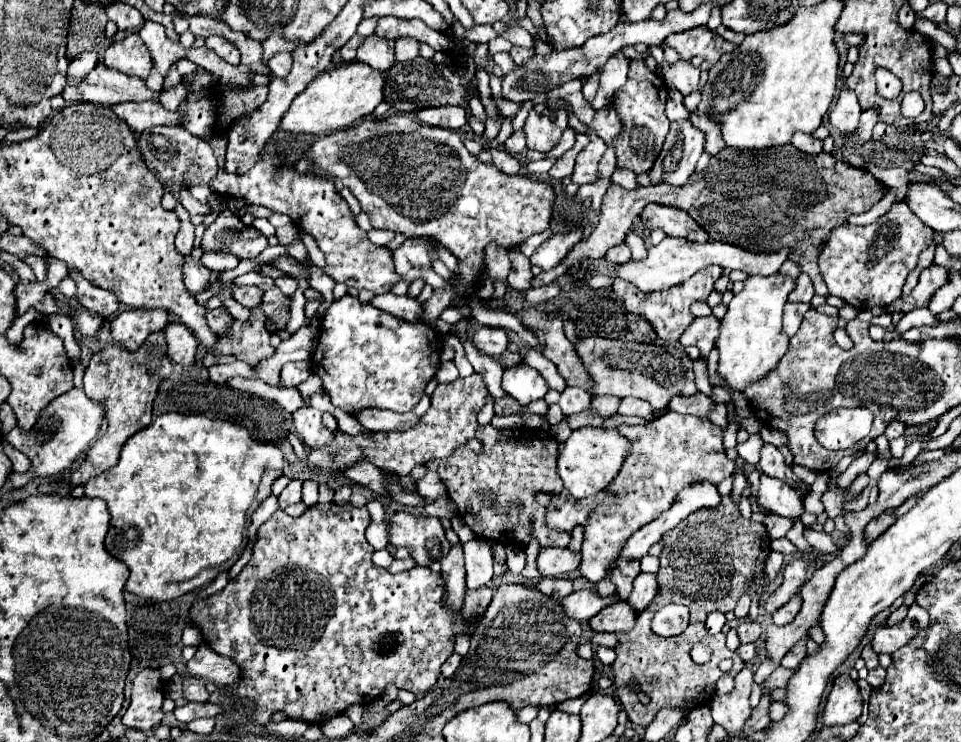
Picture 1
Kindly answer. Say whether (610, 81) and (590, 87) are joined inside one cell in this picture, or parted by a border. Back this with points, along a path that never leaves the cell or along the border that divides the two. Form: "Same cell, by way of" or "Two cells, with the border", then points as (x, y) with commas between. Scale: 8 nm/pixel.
Two cells, with the border (591, 103), (594, 100), (594, 97), (596, 97), (596, 93), (598, 93), (600, 77), (602, 76), (601, 69)

